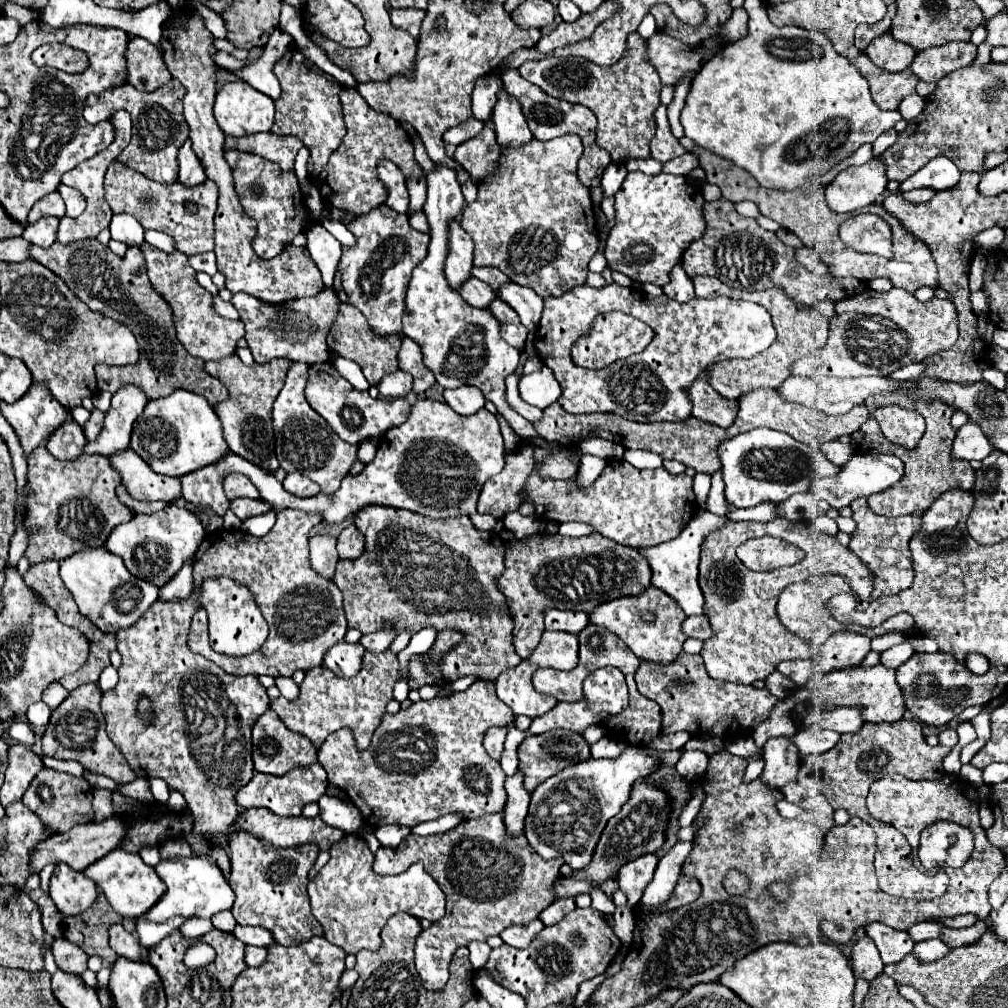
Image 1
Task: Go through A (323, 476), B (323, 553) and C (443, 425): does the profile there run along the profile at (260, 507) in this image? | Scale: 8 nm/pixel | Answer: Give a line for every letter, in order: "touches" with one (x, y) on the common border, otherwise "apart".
A: apart
B: apart
C: touches (266, 501)

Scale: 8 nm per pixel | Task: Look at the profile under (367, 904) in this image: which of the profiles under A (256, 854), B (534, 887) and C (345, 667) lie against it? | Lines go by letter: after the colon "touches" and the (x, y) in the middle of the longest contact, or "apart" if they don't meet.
A: touches (311, 909)
B: touches (425, 872)
C: apart

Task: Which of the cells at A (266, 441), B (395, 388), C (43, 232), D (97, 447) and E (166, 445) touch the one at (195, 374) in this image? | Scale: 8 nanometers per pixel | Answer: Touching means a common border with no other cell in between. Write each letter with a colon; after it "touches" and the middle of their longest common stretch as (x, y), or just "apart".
A: touches (217, 380)
B: apart
C: touches (42, 246)
D: touches (134, 384)
E: touches (187, 390)

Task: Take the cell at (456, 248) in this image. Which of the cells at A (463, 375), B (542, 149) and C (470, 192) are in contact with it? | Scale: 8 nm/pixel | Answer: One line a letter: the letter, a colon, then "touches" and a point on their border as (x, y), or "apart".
A: touches (447, 257)
B: touches (471, 240)
C: apart

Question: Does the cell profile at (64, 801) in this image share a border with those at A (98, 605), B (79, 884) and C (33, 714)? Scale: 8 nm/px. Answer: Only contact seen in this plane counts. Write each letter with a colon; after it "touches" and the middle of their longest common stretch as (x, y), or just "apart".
A: apart
B: apart
C: apart

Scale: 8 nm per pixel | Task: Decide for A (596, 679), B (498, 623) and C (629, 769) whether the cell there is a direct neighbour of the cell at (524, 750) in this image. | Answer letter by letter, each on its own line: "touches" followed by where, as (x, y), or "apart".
A: touches (556, 728)
B: apart
C: touches (559, 772)

